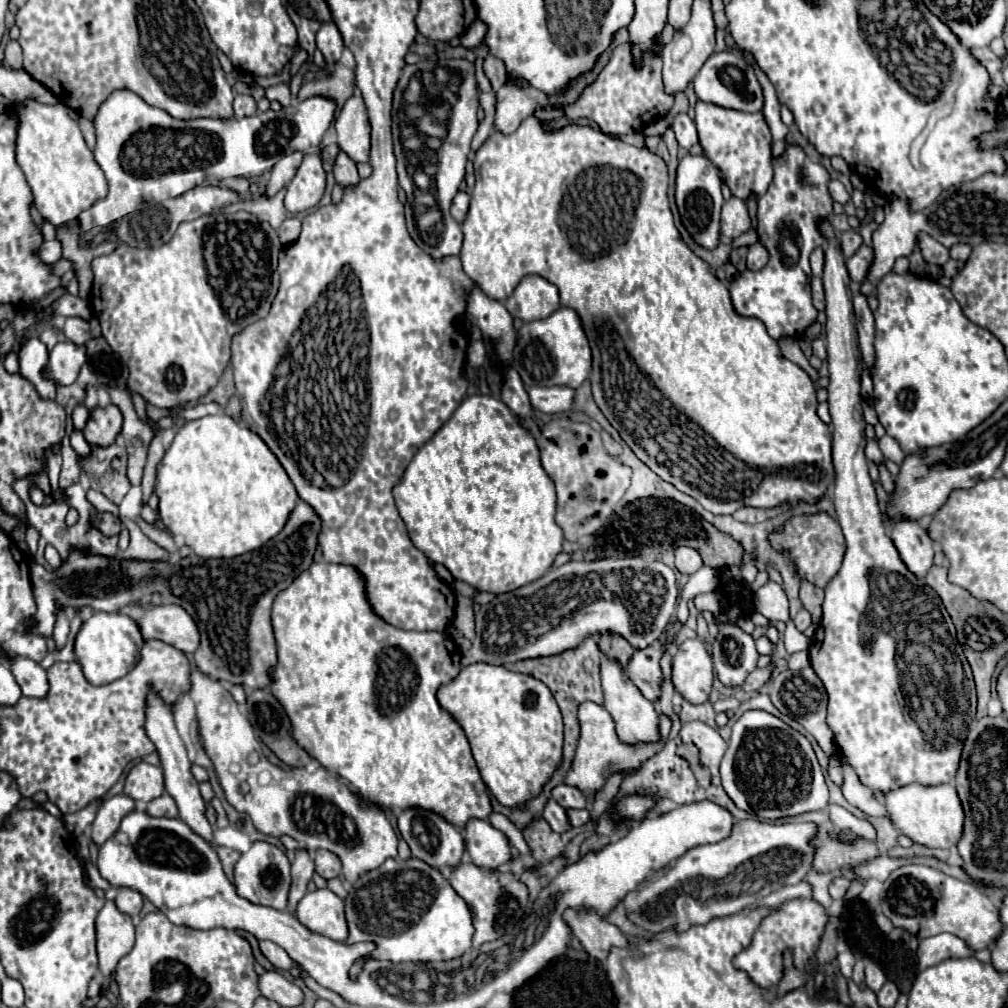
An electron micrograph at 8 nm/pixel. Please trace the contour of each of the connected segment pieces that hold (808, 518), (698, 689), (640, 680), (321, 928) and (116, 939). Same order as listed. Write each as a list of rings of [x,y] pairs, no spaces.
[[[819,511],[815,515],[795,515],[787,519],[779,531],[769,533],[769,545],[777,551],[787,551],[789,555],[793,555],[797,575],[815,583],[817,587],[825,587],[837,575],[845,555],[843,531],[839,523],[825,511]]]
[[[685,639],[671,661],[671,681],[689,703],[705,703],[713,683],[713,661],[701,639]]]
[[[655,641],[655,645],[649,645],[647,649],[635,649],[627,663],[627,673],[631,681],[649,701],[657,701],[661,691],[659,683],[663,681],[663,675],[659,659],[661,659],[661,645],[659,641]]]
[[[315,889],[303,895],[295,909],[297,919],[315,933],[323,933],[333,941],[347,939],[347,921],[343,899],[329,889]]]
[[[105,901],[97,915],[97,953],[101,983],[109,985],[115,965],[135,943],[135,925],[131,917],[121,913],[113,901]]]

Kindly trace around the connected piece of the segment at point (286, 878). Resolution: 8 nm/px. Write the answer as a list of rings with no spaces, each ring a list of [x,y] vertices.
[[[255,841],[247,853],[241,855],[241,859],[235,863],[233,869],[233,885],[239,897],[249,899],[251,903],[257,905],[267,905],[273,909],[283,911],[287,907],[287,895],[291,887],[291,875],[289,875],[289,859],[283,849],[265,843],[265,841]]]

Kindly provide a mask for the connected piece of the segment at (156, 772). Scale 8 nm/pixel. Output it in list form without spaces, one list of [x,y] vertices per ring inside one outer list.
[[[145,761],[137,763],[125,779],[125,795],[139,803],[149,803],[155,797],[161,797],[163,791],[163,771]]]

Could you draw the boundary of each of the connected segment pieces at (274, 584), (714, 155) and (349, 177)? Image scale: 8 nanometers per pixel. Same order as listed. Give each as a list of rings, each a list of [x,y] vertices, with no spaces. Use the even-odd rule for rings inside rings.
[[[297,501],[295,509],[291,511],[285,527],[279,535],[275,535],[271,541],[267,541],[263,547],[243,553],[233,559],[207,559],[203,561],[197,555],[189,555],[179,561],[175,567],[173,563],[153,563],[153,561],[125,561],[125,559],[109,559],[109,557],[97,557],[89,555],[85,551],[73,551],[69,559],[55,571],[45,571],[39,563],[31,565],[31,583],[33,583],[33,569],[35,569],[35,601],[37,601],[37,613],[35,631],[49,637],[55,625],[57,617],[57,603],[69,605],[69,607],[93,607],[95,611],[107,611],[117,613],[119,607],[129,605],[131,601],[143,599],[145,593],[161,593],[165,603],[181,605],[197,623],[201,631],[201,645],[195,651],[195,665],[199,671],[203,671],[209,677],[229,681],[233,685],[249,687],[249,689],[267,689],[271,685],[269,671],[277,663],[275,655],[275,637],[271,629],[271,603],[279,591],[283,591],[295,577],[299,577],[301,571],[305,571],[313,563],[313,553],[317,549],[317,535],[321,529],[321,521],[315,515],[315,511],[305,503]]]
[[[705,101],[695,105],[695,125],[705,157],[723,171],[731,193],[739,199],[747,199],[751,193],[763,195],[773,179],[771,167],[771,131],[761,113],[739,113],[735,109],[723,109]]]
[[[339,151],[337,157],[335,157],[333,173],[335,173],[335,181],[341,187],[347,187],[351,183],[359,183],[359,175],[357,175],[355,161],[351,161],[351,157],[347,157],[347,153],[343,153],[343,151]]]

